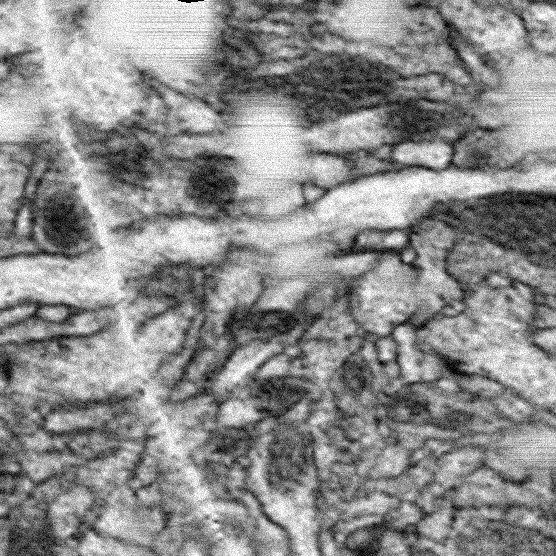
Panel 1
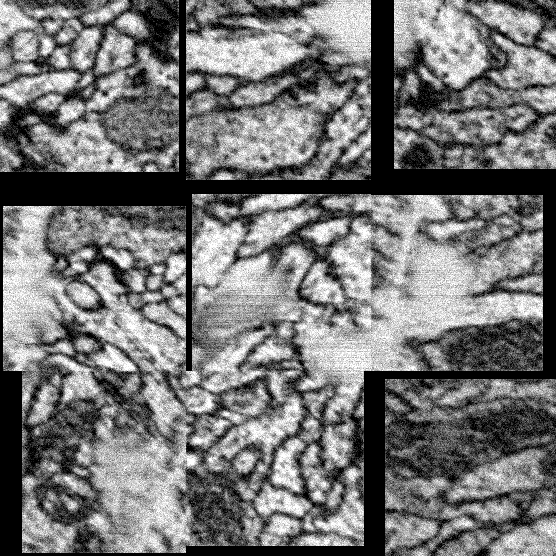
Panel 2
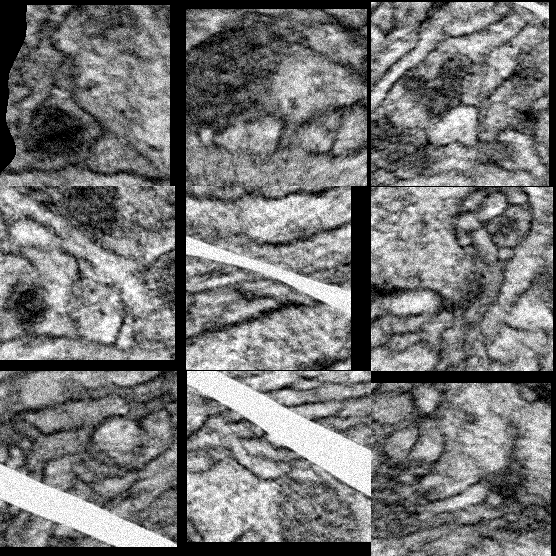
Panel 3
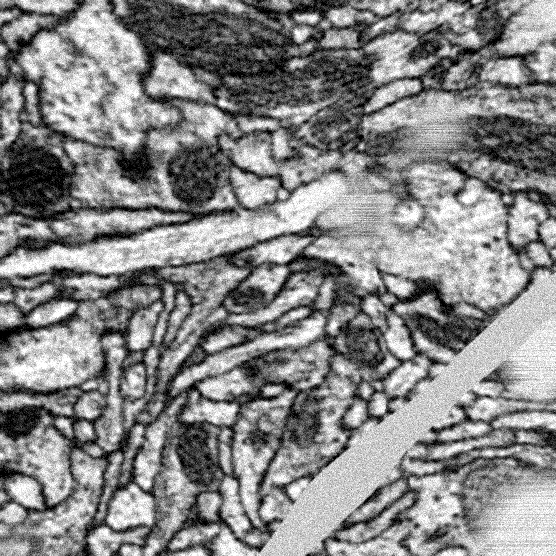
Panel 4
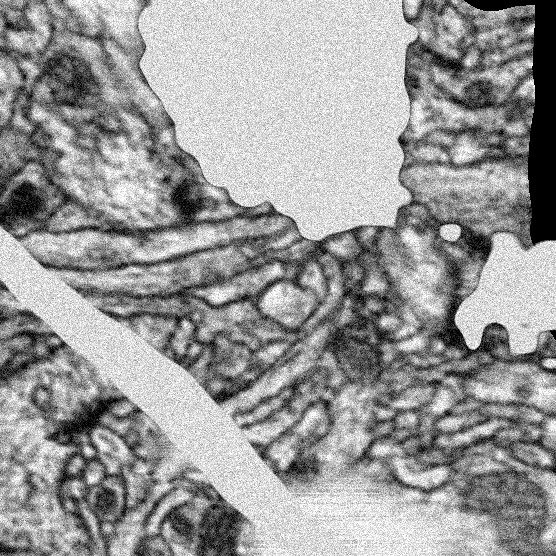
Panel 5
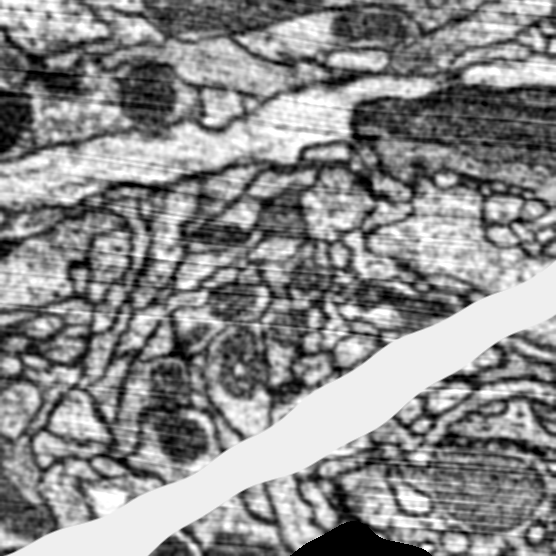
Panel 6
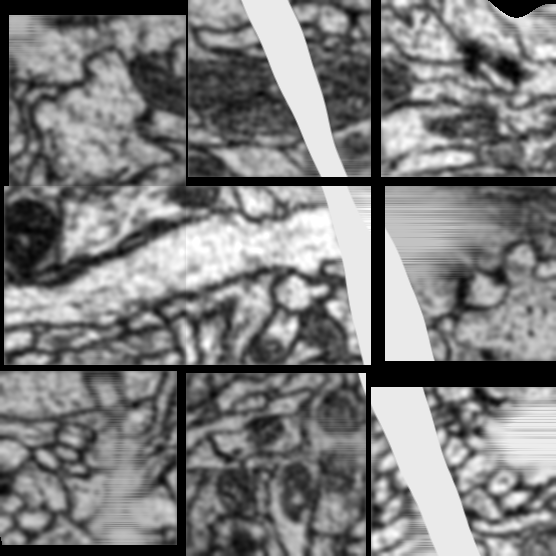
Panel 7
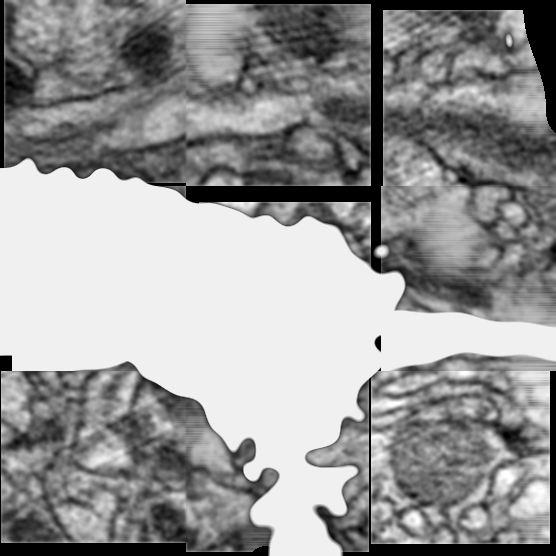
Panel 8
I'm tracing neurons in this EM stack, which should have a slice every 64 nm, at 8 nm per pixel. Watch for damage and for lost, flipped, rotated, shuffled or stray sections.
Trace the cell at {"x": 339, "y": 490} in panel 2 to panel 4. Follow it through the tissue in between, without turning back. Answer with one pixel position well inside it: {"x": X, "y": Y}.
{"x": 192, "y": 458}

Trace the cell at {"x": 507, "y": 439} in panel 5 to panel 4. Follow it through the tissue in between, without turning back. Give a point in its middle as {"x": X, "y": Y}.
{"x": 539, "y": 422}

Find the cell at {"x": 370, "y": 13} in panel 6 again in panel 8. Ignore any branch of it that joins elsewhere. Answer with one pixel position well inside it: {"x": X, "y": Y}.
{"x": 344, "y": 14}

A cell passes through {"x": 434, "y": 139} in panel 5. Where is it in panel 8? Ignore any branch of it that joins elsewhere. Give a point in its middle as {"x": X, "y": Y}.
{"x": 491, "y": 65}

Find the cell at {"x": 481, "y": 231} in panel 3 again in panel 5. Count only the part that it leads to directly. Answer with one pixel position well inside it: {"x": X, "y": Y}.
{"x": 99, "y": 545}

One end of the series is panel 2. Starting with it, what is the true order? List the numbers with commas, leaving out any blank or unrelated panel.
2, 1, 6, 7, 4, 8, 3, 5

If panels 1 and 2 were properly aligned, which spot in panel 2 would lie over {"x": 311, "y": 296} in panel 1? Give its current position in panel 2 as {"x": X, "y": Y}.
{"x": 278, "y": 270}

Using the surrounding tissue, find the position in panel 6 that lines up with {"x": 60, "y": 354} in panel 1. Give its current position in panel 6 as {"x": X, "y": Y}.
{"x": 1, "y": 258}

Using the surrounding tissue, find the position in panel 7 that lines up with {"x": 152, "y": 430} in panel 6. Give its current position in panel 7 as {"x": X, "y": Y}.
{"x": 215, "y": 526}

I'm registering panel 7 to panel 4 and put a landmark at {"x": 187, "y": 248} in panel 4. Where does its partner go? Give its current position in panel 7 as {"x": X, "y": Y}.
{"x": 201, "y": 264}

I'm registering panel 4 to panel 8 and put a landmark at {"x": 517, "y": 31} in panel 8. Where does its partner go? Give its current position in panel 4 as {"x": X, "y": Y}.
{"x": 529, "y": 42}

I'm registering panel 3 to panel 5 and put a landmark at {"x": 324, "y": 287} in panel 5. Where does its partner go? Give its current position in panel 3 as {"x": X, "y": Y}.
{"x": 172, "y": 434}

